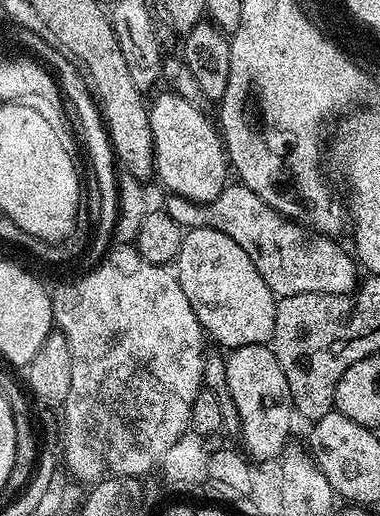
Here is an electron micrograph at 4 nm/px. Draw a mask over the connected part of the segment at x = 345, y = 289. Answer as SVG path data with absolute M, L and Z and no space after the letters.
M227 183L220 195L208 202L193 201L179 193L170 193L167 198L164 211L184 231L211 229L228 235L228 239L236 239L236 243L244 247L248 259L256 263L256 271L264 275L264 283L268 283L275 298L301 293L353 294L359 284L359 266L349 252L346 254L337 245L337 240L325 235L311 235L298 222L268 207L268 203L246 185Z

